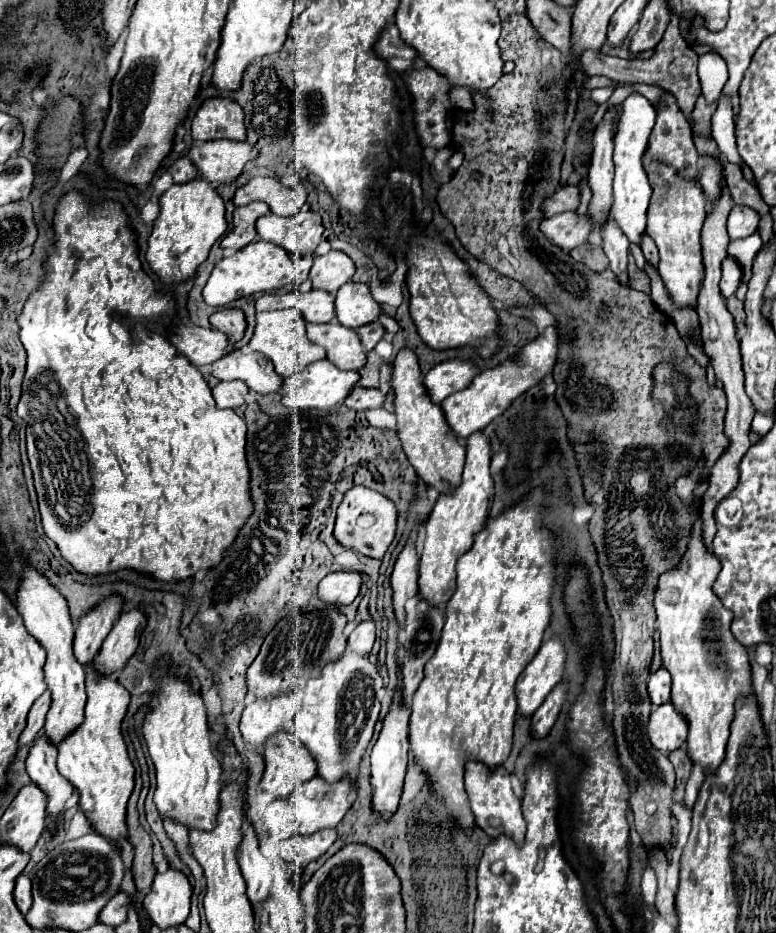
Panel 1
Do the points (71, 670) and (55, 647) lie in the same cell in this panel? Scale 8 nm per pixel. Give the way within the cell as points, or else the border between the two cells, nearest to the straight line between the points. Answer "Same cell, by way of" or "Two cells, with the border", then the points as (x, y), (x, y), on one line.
Same cell, by way of (66, 665)

